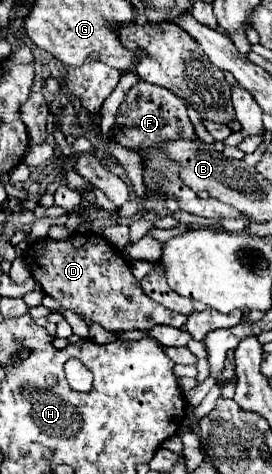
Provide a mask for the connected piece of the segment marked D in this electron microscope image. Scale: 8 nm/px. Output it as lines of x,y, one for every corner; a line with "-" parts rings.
92,232
74,234
72,238
60,242
50,238
38,240
26,250
24,260
28,260
32,276
42,290
52,296
62,310
72,310
90,322
102,324
114,334
126,330
150,330
156,324
182,328
188,320
184,314
170,312
150,300
142,292
140,282
132,276
130,264
126,264
120,250
106,238

